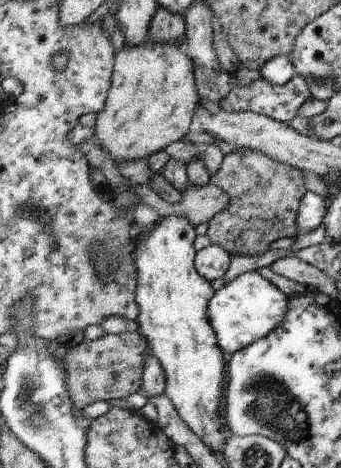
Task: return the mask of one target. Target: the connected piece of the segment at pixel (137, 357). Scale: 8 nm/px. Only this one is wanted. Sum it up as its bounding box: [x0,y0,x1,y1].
[64,332,149,412]

